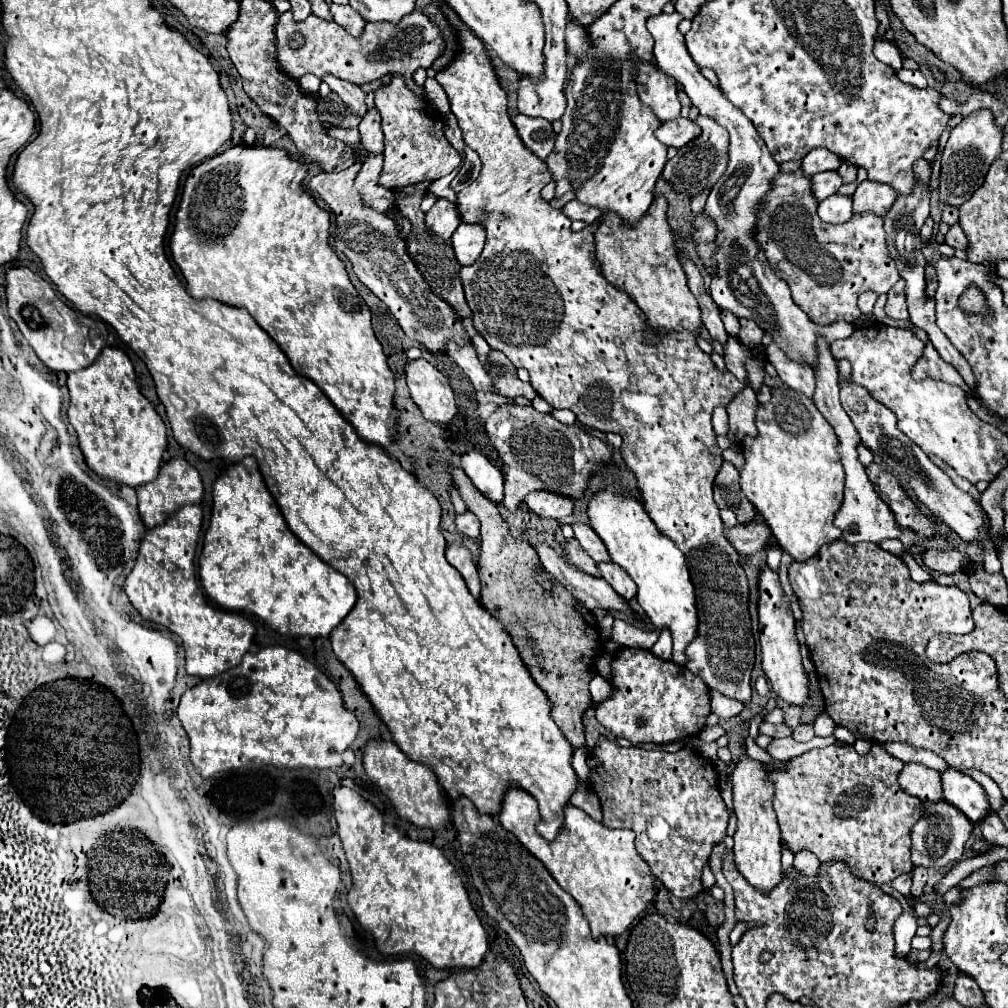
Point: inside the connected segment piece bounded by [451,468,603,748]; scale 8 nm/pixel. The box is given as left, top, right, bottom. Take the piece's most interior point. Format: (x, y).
(558, 638)

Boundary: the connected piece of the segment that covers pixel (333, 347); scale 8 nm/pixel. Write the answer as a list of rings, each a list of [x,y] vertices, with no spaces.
[[[237,144],[221,154],[215,154],[213,158],[197,164],[191,174],[187,176],[185,184],[183,184],[183,194],[181,194],[181,202],[175,214],[175,228],[173,234],[169,238],[169,248],[171,248],[171,258],[177,264],[177,268],[181,270],[185,284],[187,284],[187,292],[193,298],[215,298],[219,302],[231,304],[231,306],[239,306],[245,308],[251,318],[279,344],[279,348],[285,352],[285,356],[289,358],[291,366],[305,378],[313,380],[323,392],[325,396],[335,404],[335,408],[343,414],[343,418],[355,426],[357,434],[363,440],[369,440],[373,444],[379,444],[383,448],[387,448],[393,438],[395,438],[395,420],[393,416],[393,392],[395,392],[395,376],[387,366],[387,358],[383,354],[381,344],[375,338],[375,332],[371,328],[371,314],[367,304],[363,302],[363,298],[359,296],[359,292],[355,290],[355,286],[351,284],[345,264],[343,260],[333,252],[331,244],[329,244],[329,228],[331,228],[331,216],[329,212],[321,210],[315,200],[305,192],[303,188],[303,180],[307,176],[307,166],[295,158],[289,156],[289,152],[285,148],[279,146],[263,146],[263,144]]]

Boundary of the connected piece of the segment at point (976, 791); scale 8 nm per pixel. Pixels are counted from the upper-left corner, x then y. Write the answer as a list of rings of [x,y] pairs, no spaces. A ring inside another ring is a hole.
[[[955,768],[941,772],[943,778],[943,796],[949,804],[959,808],[973,824],[979,824],[991,814],[991,804],[987,792],[973,778],[961,774]]]

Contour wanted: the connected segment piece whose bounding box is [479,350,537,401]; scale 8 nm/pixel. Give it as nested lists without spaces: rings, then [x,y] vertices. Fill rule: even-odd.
[[[491,350],[487,356],[479,356],[479,360],[487,368],[501,396],[507,396],[509,400],[522,396],[530,401],[537,396],[529,382],[521,382],[517,378],[517,368],[507,360],[507,356],[501,356],[501,352]]]

